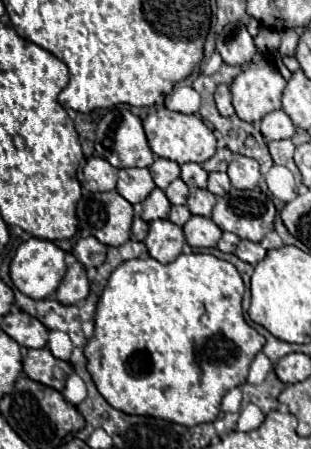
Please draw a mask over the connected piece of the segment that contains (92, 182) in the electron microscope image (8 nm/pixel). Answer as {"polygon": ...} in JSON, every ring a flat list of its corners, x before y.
{"polygon":[[89,157,87,165,83,167,83,185,87,191,111,191,117,183,117,173,109,161,103,161,101,157]]}

